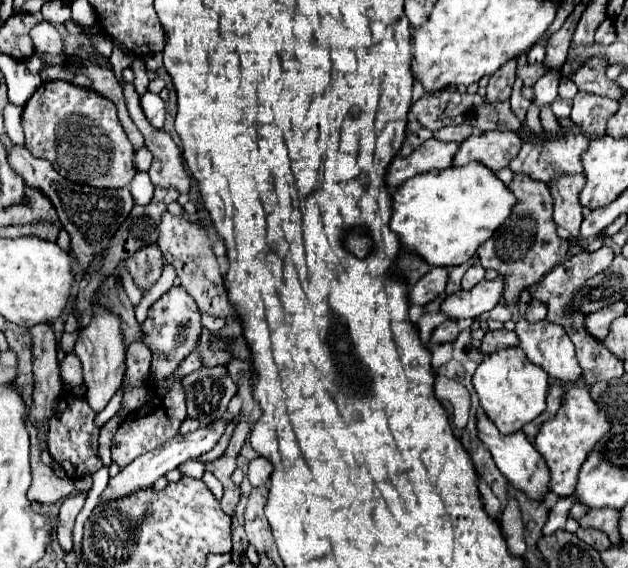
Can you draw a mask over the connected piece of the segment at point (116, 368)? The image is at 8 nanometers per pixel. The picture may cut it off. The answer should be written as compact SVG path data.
M94 300L94 318L90 326L86 326L78 342L74 346L74 354L82 360L84 366L84 384L86 384L86 400L92 410L102 412L110 398L118 392L118 388L124 382L124 370L126 370L126 346L122 342L122 330L120 330L120 318L108 310L104 310L96 300Z

